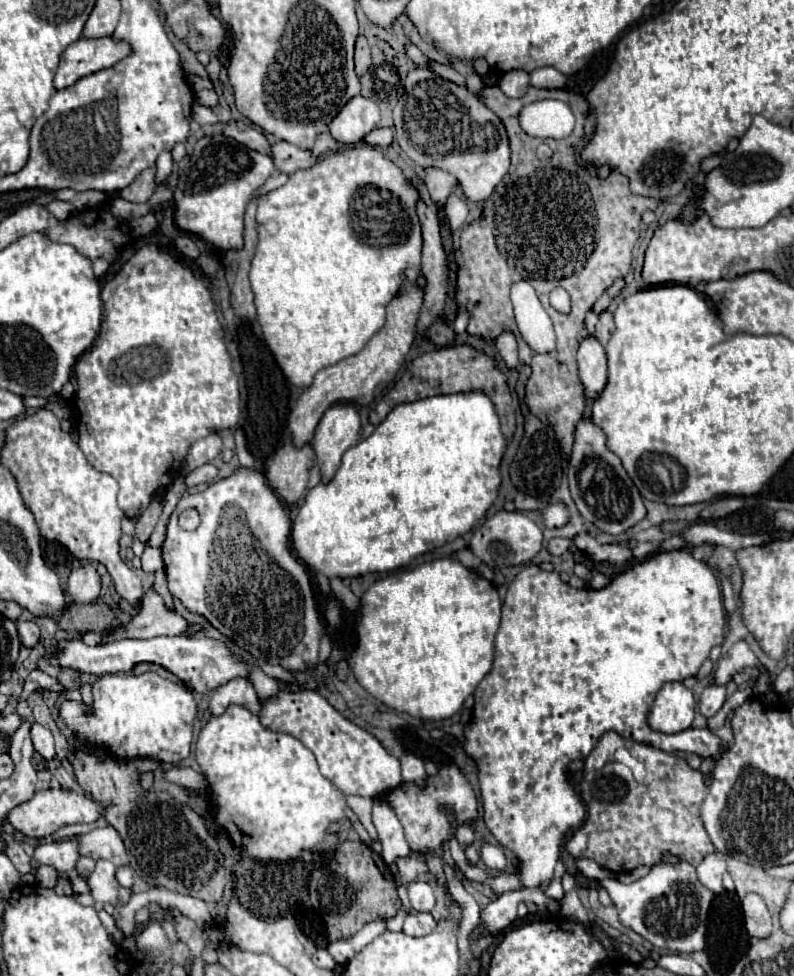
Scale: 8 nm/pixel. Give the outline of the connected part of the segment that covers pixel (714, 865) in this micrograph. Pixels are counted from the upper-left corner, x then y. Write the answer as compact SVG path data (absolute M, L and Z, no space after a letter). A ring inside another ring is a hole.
M718 852L716 854L708 854L696 870L698 870L700 882L708 890L712 890L714 894L722 892L722 874L726 872L726 862Z

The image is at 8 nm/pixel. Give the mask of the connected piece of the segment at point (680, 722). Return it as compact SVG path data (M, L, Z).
M668 682L660 688L648 722L658 732L682 732L692 726L694 712L696 700L692 690L682 682Z

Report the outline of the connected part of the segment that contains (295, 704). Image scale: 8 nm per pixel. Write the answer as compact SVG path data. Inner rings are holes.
M280 692L274 700L262 702L260 722L264 722L268 730L280 730L300 738L300 742L304 742L304 746L316 756L320 772L344 794L378 798L382 792L388 792L402 782L398 758L392 756L368 730L344 718L318 692Z

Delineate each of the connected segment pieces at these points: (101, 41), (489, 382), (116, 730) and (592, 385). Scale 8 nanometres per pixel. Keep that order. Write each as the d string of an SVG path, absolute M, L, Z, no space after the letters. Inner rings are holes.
M114 36L80 38L72 42L72 46L68 46L60 56L54 86L58 90L68 88L88 74L114 66L128 54L132 54L132 46L126 40L116 40Z
M438 316L436 322L424 332L426 340L434 346L442 346L442 348L436 348L432 352L426 352L426 354L420 354L416 356L410 366L408 366L408 372L404 372L394 388L376 404L376 408L370 412L370 422L376 426L380 424L386 416L388 416L388 410L396 404L402 404L404 400L406 402L412 402L412 400L418 400L418 398L428 398L428 396L436 396L436 394L454 394L454 392L468 392L468 390L484 390L486 394L492 396L492 402L496 406L496 412L500 414L500 420L502 420L502 430L504 430L504 436L506 440L512 438L514 434L514 408L512 408L512 394L510 394L510 388L508 388L508 382L506 382L506 376L502 374L502 370L498 368L498 362L494 356L490 354L484 354L484 352L478 352L474 346L470 344L454 344L450 346L452 342L456 342L456 332L454 332L454 326L446 322L444 316Z
M154 672L134 676L134 674L106 674L100 676L98 682L92 686L94 694L94 714L84 714L84 704L78 702L64 702L60 708L60 718L70 726L80 740L90 744L104 744L108 746L114 758L156 758L166 764L178 764L180 760L188 758L190 740L192 740L192 724L196 716L196 700L192 692L170 680L160 678Z
M592 336L584 338L578 348L578 376L584 384L584 416L590 417L592 404L596 402L596 398L600 398L608 382L606 352L600 346L600 342Z

